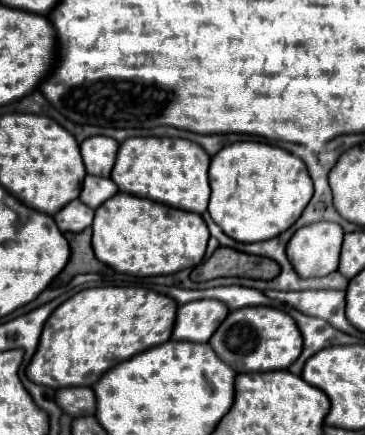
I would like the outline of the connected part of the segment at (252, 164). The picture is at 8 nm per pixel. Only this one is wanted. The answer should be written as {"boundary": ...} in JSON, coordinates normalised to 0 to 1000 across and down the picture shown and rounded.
{"boundary":[[[660,324],[611,338],[578,361],[573,384],[578,503],[644,554],[704,559],[786,531],[830,490],[858,448],[858,421],[836,375],[770,338]]]}

